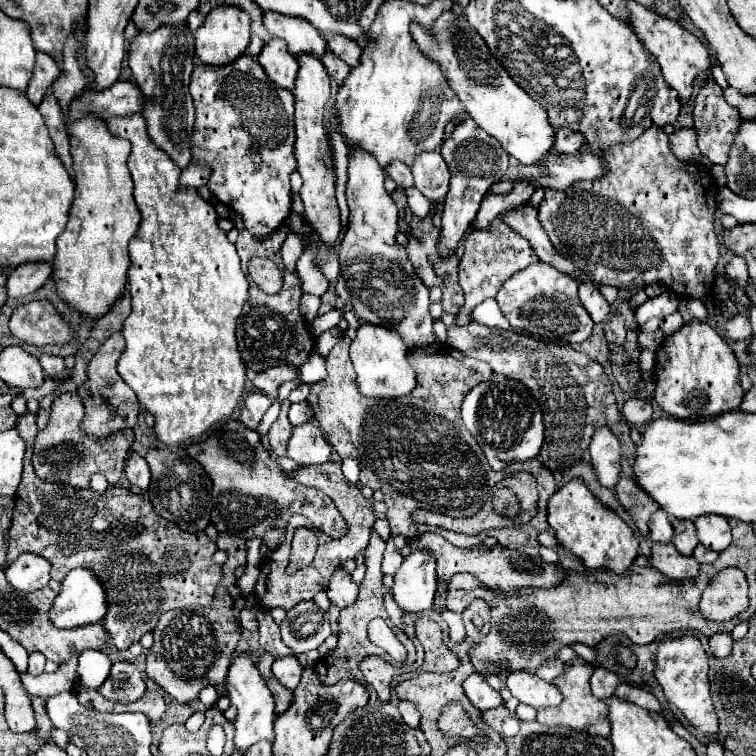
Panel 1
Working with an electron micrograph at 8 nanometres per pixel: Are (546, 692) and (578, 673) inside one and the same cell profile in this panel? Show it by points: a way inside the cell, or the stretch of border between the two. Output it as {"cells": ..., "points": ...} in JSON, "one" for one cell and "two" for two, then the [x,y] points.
{"cells":"two","points":[[538,710],[558,707],[562,703],[563,695],[558,691],[553,682]]}

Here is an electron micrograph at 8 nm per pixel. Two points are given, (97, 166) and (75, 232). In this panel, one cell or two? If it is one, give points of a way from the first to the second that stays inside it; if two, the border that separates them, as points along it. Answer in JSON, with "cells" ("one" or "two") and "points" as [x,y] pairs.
{"cells":"one","points":[[73,220]]}

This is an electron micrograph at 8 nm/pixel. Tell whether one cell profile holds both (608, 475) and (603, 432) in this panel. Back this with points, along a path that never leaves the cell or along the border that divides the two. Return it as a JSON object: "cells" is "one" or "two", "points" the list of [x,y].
{"cells":"one","points":[[596,454]]}

